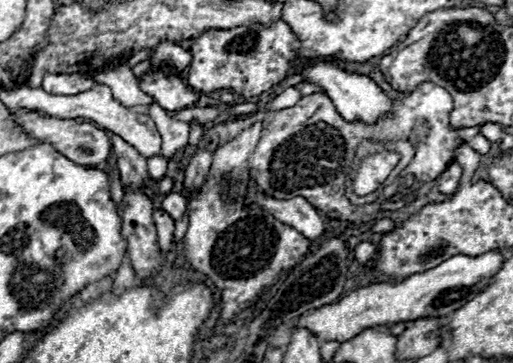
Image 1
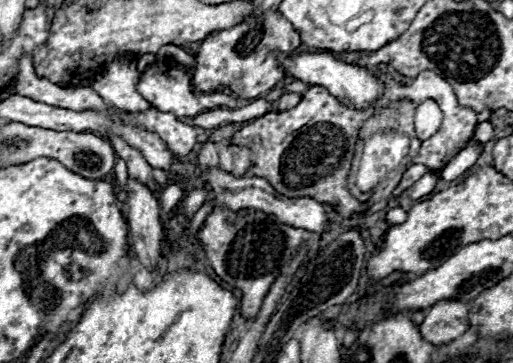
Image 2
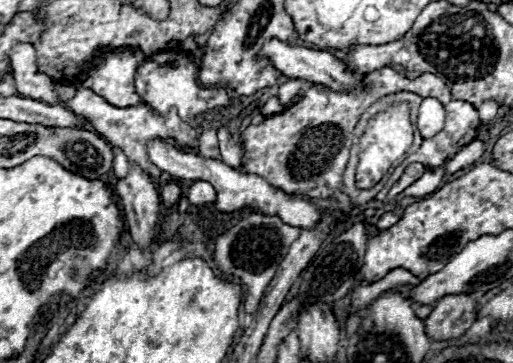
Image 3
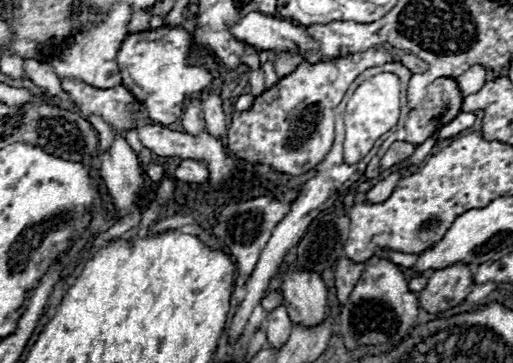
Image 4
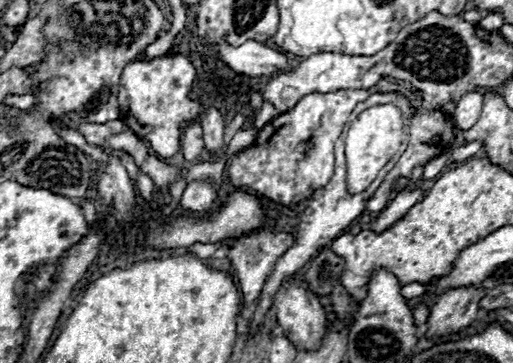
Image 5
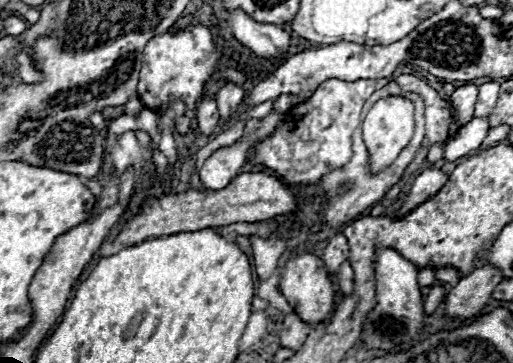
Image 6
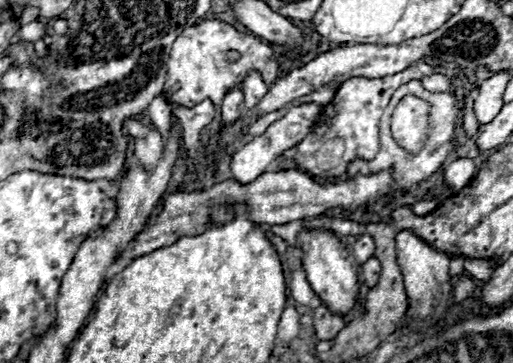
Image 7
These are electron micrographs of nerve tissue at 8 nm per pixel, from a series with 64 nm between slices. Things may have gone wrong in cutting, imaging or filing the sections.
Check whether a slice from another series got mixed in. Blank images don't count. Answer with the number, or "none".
none

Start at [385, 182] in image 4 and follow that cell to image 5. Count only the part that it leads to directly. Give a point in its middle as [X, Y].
[406, 200]

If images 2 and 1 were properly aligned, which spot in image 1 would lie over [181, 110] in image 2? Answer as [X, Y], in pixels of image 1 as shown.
[178, 103]

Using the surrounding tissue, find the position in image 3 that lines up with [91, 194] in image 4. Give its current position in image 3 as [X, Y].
[104, 210]

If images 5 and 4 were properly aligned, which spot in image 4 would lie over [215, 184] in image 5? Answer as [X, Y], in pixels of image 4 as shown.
[216, 149]

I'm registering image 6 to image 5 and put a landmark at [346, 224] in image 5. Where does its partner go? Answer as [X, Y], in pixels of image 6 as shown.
[359, 213]

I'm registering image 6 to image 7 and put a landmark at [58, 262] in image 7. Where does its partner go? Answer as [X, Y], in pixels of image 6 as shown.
[31, 256]

